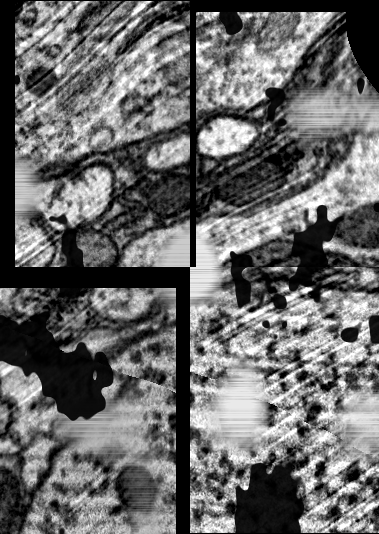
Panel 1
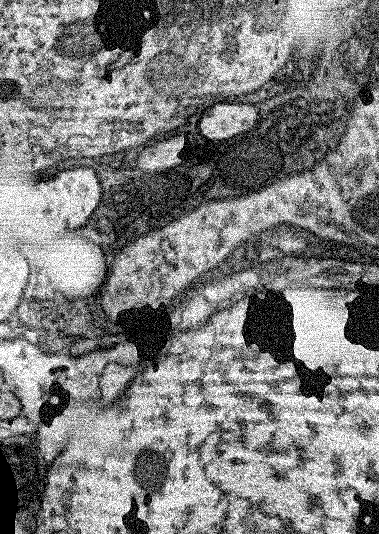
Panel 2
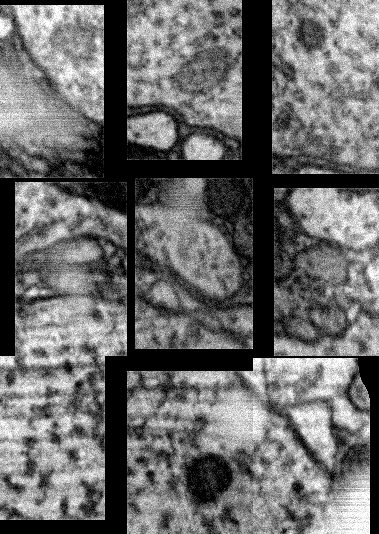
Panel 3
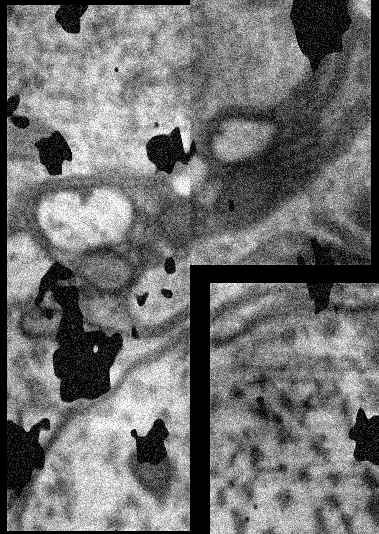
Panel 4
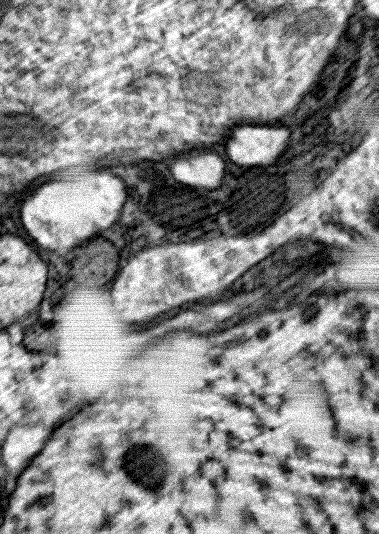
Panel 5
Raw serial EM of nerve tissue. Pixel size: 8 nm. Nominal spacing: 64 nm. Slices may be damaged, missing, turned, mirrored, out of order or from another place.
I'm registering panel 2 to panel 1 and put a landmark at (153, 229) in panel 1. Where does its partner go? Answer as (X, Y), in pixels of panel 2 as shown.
(147, 227)

